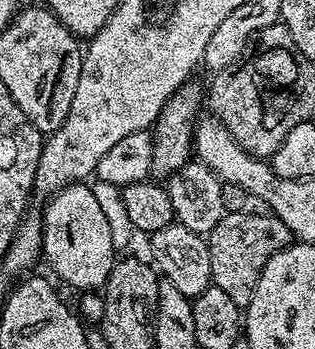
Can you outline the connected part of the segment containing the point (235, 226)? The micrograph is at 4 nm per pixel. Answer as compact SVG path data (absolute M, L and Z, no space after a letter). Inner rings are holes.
M226 214L222 223L207 235L213 283L219 289L223 289L223 293L231 293L233 300L242 305L247 305L251 301L269 258L276 251L284 251L291 243L289 227L274 214L264 214Z

